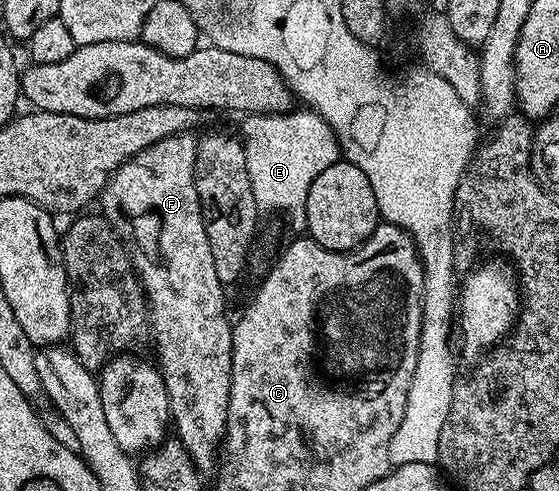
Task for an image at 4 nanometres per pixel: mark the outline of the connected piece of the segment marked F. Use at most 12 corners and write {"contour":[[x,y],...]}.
{"contour":[[198,139],[99,195],[145,291],[172,425],[212,471],[233,326],[195,188]]}

